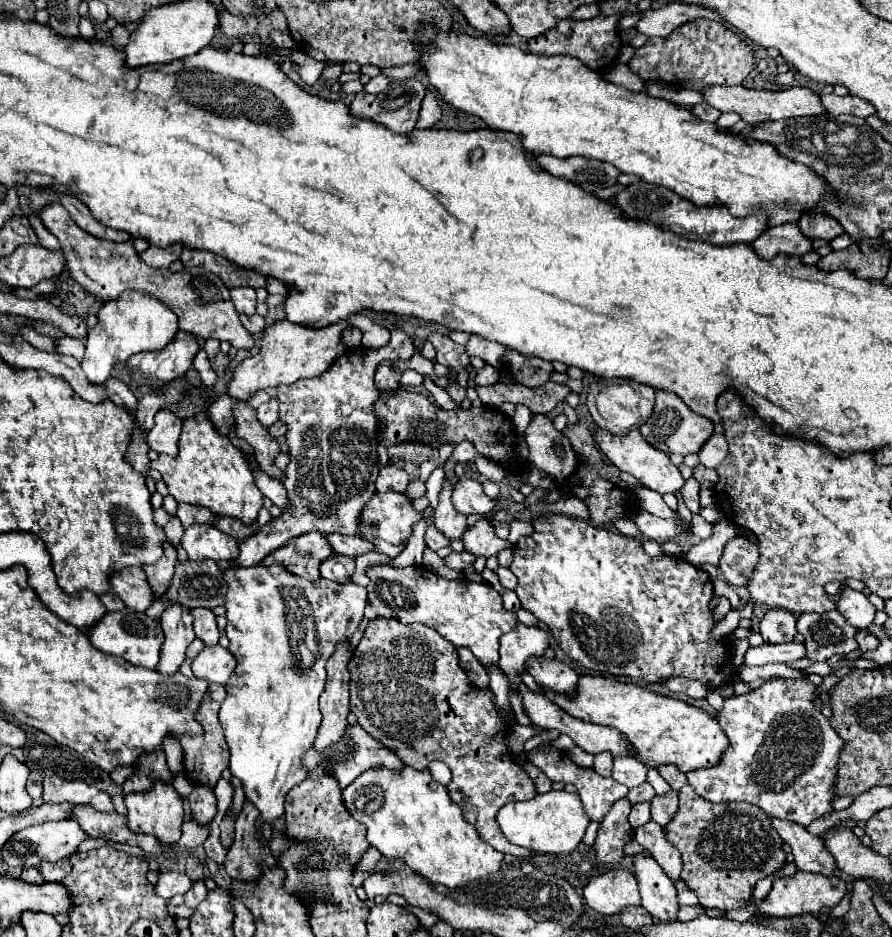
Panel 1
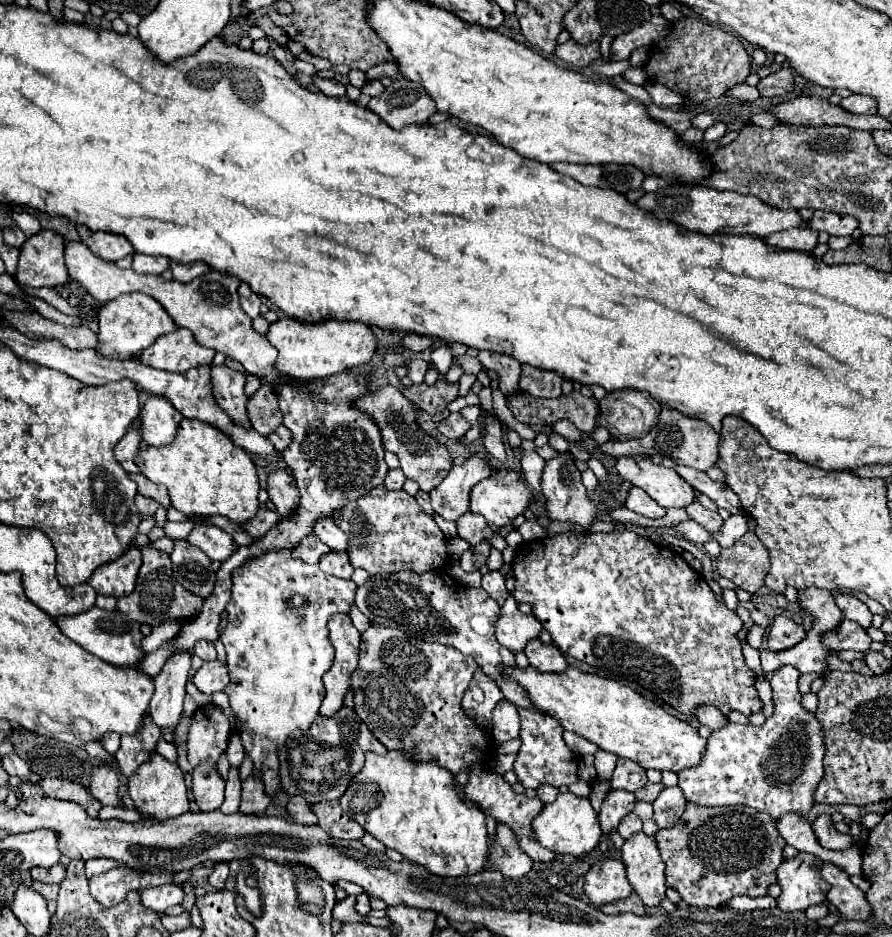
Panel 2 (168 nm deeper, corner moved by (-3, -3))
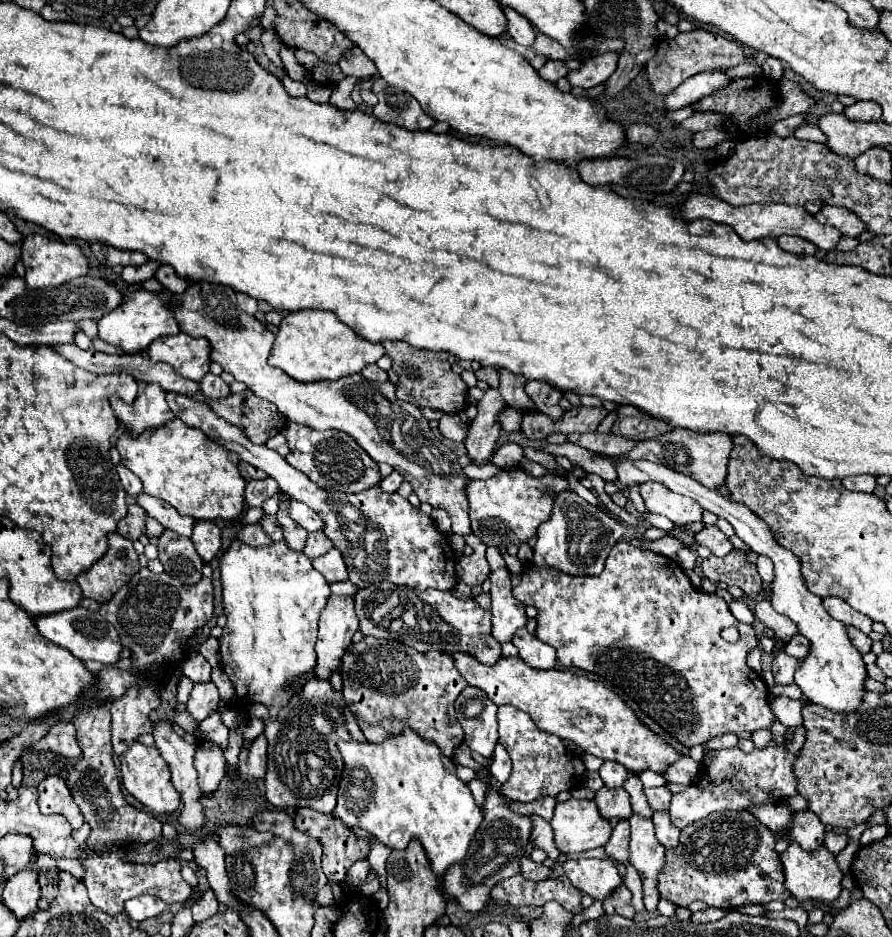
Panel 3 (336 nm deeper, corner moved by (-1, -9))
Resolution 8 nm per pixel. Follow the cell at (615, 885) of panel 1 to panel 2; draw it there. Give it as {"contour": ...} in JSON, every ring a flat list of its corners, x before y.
{"contour":[[603,860,595,864,585,876,585,894,597,906,625,900,633,894,621,860]]}

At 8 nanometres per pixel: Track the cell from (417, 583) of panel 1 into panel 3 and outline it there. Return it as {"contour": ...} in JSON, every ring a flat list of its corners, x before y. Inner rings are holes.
{"contour":[[383,582,379,586,369,586,355,592,355,614,359,618,359,630,363,636,395,640,419,652,469,652,483,664,493,664,501,656,501,644,491,636,489,610,483,610,473,598,457,600,451,592,441,592,435,588,419,592,407,586,397,588],[397,590,399,598,395,596],[407,612,413,612,417,620,399,620]]}

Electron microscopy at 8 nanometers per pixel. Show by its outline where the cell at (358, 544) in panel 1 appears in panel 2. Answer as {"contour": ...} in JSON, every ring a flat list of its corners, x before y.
{"contour":[[319,520,319,524,315,524,315,534,335,552,345,552,349,548,345,532,333,520]]}

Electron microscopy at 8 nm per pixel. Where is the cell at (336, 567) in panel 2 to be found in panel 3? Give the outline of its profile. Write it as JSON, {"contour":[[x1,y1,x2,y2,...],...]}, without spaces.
{"contour":[[337,548,329,550,327,554,319,556,319,558,313,558,313,568,319,570,327,582,341,582,341,580,347,580,347,568,345,568,345,562,341,558,341,552]]}

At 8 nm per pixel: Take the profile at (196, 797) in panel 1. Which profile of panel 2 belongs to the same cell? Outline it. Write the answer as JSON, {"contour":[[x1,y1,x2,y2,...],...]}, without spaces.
{"contour":[[203,764,203,768,193,770,191,790,199,810,203,812,219,810,219,806,223,804,223,788,225,788,225,782,221,780,215,768,207,768,207,764]]}

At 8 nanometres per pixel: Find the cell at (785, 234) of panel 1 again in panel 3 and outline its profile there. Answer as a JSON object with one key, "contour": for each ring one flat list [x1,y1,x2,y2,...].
{"contour":[[779,236,777,242,783,250,793,252,793,254,815,254,817,252,817,246,813,242,807,242,799,236]]}

